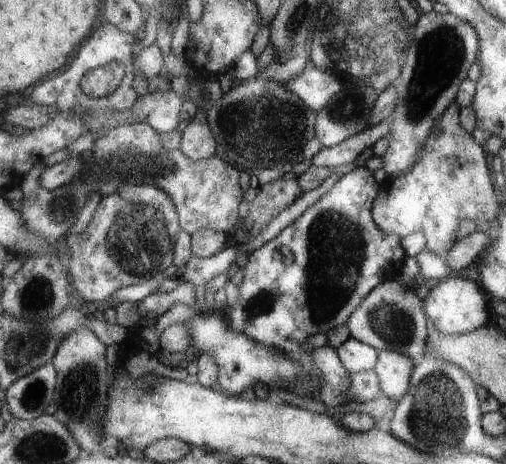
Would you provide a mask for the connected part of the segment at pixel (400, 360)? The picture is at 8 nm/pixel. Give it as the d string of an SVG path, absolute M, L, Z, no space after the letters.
M392 349L378 351L373 371L380 385L379 396L384 395L397 402L408 387L408 377L415 362L416 360Z

